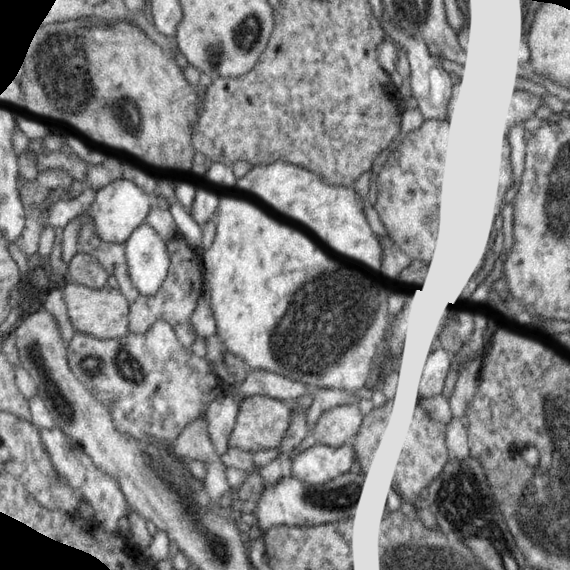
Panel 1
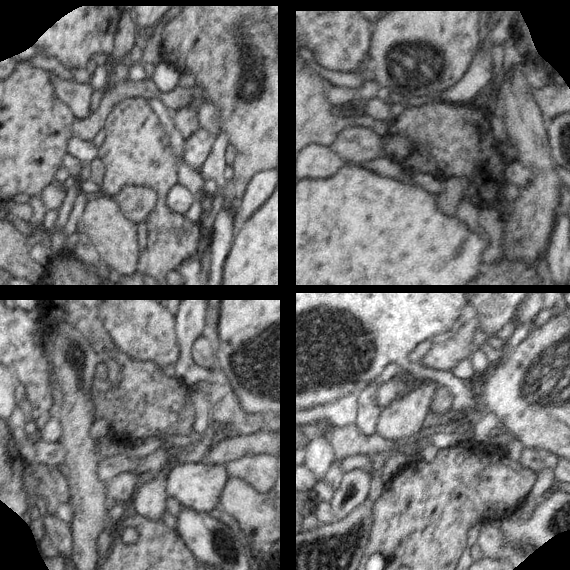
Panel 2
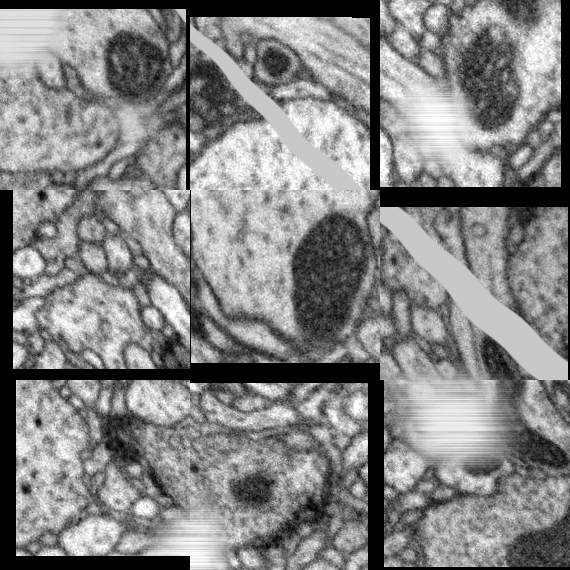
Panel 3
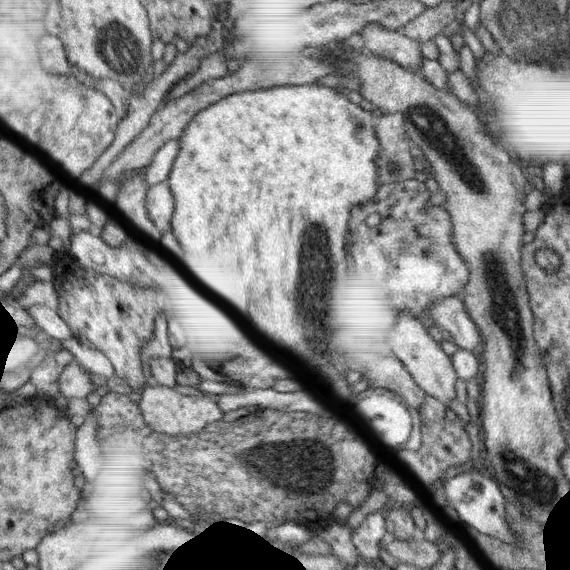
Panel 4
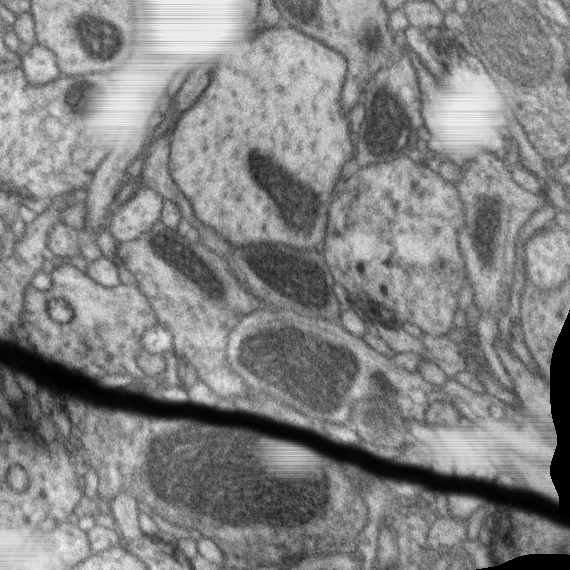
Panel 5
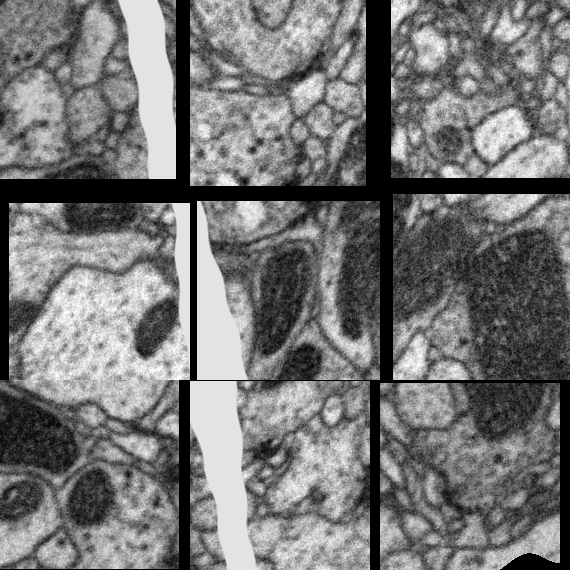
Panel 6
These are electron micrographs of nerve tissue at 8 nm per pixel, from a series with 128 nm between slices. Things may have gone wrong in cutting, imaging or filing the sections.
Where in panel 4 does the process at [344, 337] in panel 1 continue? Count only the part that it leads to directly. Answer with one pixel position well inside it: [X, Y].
[264, 187]

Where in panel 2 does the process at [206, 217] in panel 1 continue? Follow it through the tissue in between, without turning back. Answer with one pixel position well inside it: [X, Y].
[261, 186]

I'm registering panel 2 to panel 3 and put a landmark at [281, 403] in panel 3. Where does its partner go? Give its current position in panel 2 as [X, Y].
[206, 367]

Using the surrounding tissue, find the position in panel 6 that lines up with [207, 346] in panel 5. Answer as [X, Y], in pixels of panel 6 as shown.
[350, 368]

